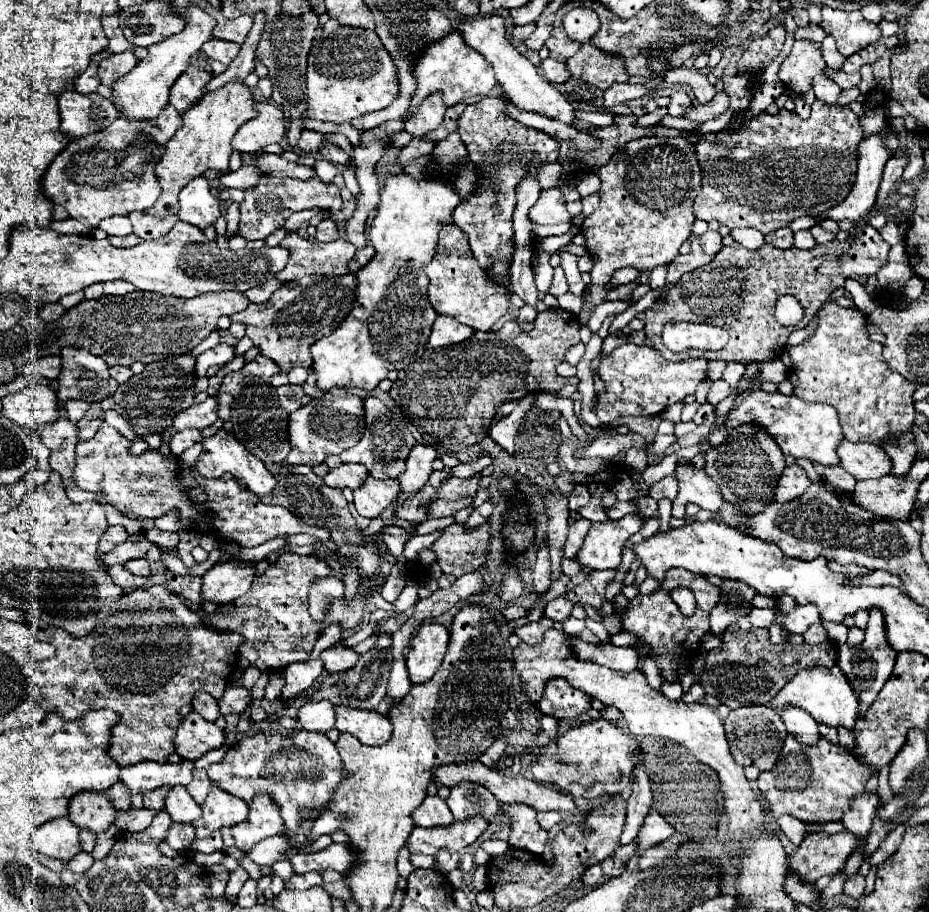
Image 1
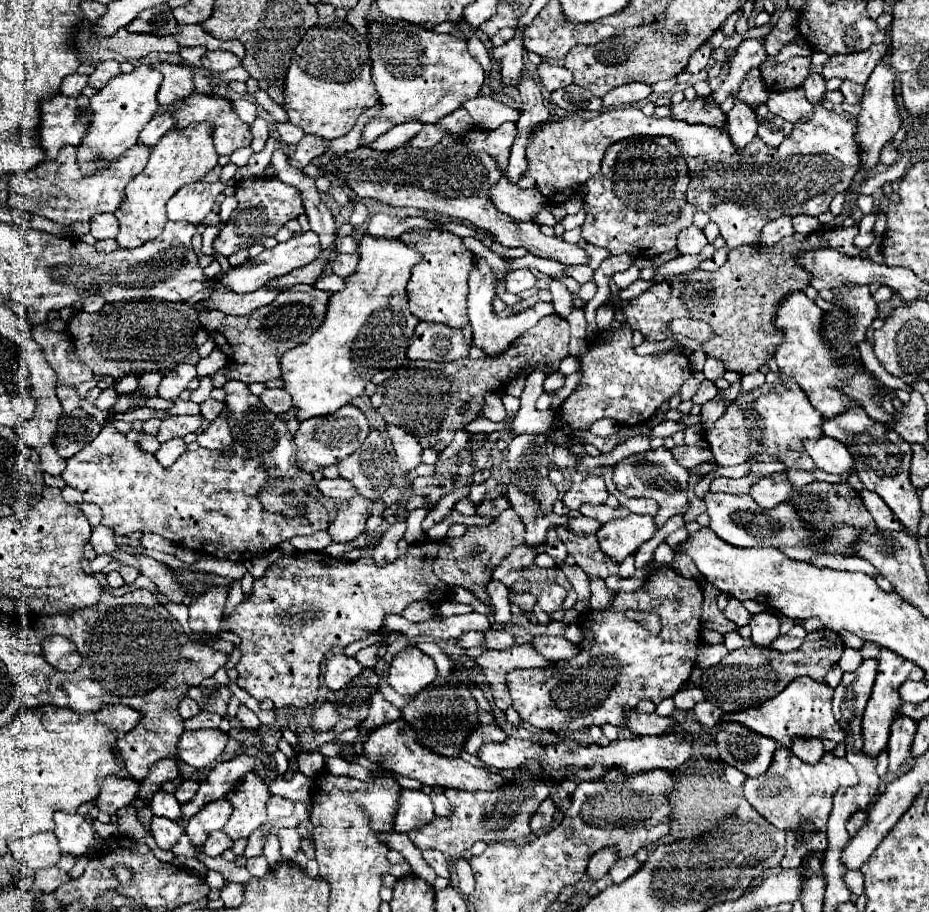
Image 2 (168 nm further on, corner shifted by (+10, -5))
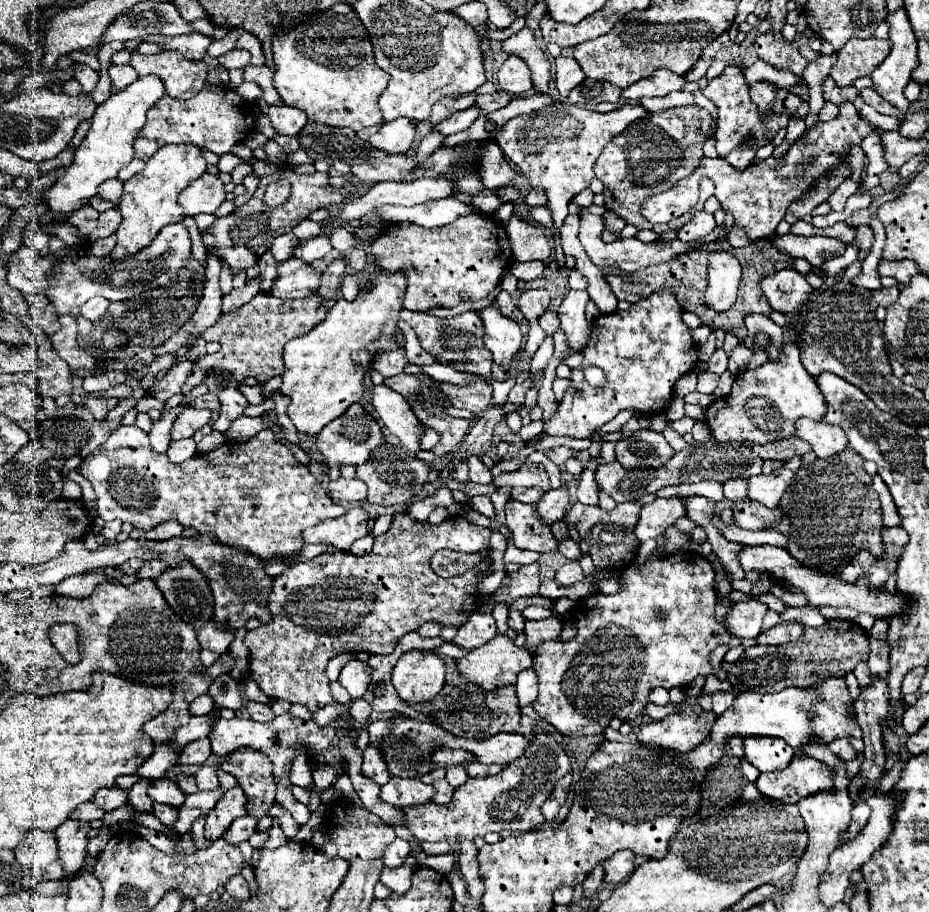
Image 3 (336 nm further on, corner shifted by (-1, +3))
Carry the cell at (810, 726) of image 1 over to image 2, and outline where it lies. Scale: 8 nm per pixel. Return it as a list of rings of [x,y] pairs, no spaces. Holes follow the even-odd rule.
[[[794,736],[792,738],[792,746],[790,746],[792,754],[796,754],[800,760],[804,762],[816,762],[822,758],[824,754],[824,746],[820,740],[814,738],[802,738],[802,736]]]

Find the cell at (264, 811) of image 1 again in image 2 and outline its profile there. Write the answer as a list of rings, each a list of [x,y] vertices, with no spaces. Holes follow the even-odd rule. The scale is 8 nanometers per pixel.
[[[246,774],[246,778],[238,784],[238,788],[234,788],[234,792],[230,792],[230,802],[234,804],[234,812],[228,820],[228,824],[224,826],[224,832],[230,840],[240,840],[240,838],[248,838],[260,824],[266,822],[266,808],[268,808],[268,800],[270,800],[270,792],[268,792],[268,784],[258,776],[258,774]]]

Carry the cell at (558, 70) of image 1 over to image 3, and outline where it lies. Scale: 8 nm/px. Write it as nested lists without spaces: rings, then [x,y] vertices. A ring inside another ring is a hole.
[[[565,56],[557,58],[557,72],[555,72],[555,86],[561,96],[569,96],[569,92],[583,82],[585,74],[575,60],[565,60]]]

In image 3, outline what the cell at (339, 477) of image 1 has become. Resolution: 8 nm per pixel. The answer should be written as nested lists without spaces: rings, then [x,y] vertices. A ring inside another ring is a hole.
[[[341,476],[337,480],[331,480],[327,484],[327,490],[333,500],[341,500],[341,502],[363,502],[367,498],[367,488],[357,478],[347,480]]]

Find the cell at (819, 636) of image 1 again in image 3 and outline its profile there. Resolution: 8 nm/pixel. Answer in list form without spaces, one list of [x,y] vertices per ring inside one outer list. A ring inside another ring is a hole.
[[[783,622],[783,624],[777,624],[777,626],[769,628],[769,630],[763,630],[755,640],[757,640],[757,644],[781,646],[781,644],[787,644],[787,642],[797,640],[801,634],[803,634],[803,626],[801,624]]]

